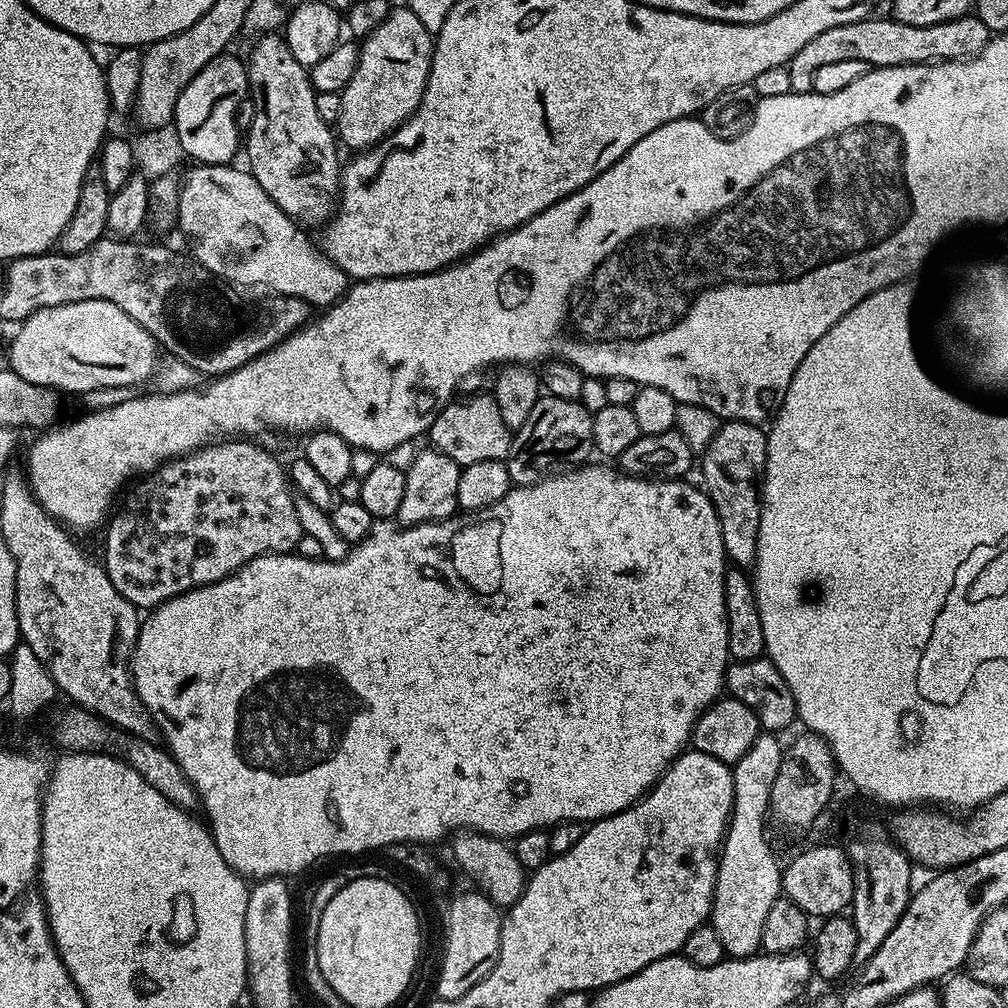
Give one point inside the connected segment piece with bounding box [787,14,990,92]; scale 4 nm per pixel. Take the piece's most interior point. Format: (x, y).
(881, 43)

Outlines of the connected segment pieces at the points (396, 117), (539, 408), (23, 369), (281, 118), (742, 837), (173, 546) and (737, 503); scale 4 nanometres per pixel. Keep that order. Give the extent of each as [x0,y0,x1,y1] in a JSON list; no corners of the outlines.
[[334,6,433,150],[506,394,593,485],[7,300,161,394],[246,34,342,226],[710,734,785,958],[102,438,302,610],[698,420,768,570]]

